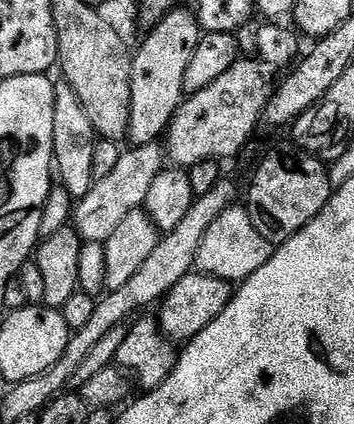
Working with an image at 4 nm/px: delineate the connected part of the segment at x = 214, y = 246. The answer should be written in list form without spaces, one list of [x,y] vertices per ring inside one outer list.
[[[227,205],[226,210],[212,222],[212,228],[204,234],[198,253],[197,269],[203,274],[211,274],[231,284],[241,284],[252,277],[273,256],[275,247],[264,236],[252,220],[245,205]]]

